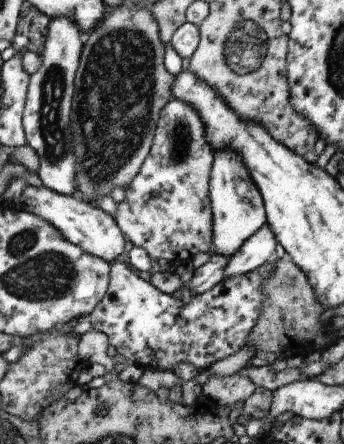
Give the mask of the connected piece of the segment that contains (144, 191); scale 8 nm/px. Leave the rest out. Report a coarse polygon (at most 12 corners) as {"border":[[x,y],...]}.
{"border":[[169,99],[113,220],[151,262],[212,249],[214,152]]}

